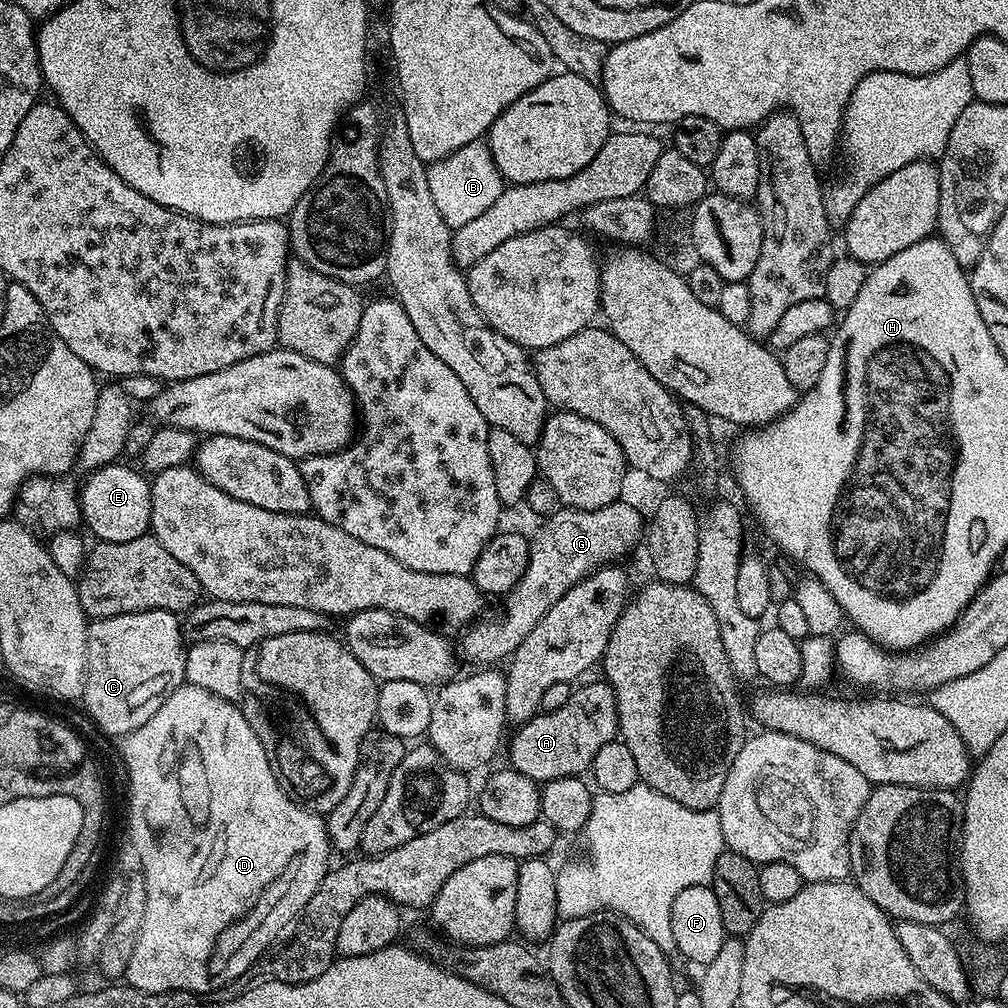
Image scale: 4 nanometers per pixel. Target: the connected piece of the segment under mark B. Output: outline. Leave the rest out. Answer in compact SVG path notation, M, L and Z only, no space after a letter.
M483 139L454 150L454 154L446 158L431 161L428 164L428 181L430 194L434 194L434 203L438 205L438 214L442 214L446 226L453 230L466 226L466 222L478 218L482 210L490 210L498 194L502 194L506 187L492 152Z

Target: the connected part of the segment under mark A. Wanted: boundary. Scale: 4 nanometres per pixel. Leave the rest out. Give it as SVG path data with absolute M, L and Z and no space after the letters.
M597 678L593 684L581 683L569 696L569 700L552 711L541 711L531 716L525 724L515 729L512 741L507 741L507 763L518 774L526 774L526 778L537 782L562 778L563 776L580 776L587 773L594 762L594 754L606 746L606 742L617 739L618 721L616 718L616 695L611 684Z

